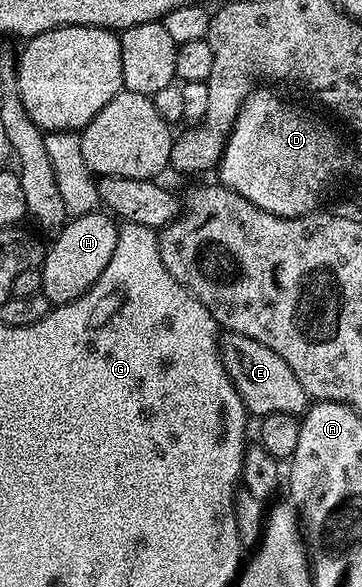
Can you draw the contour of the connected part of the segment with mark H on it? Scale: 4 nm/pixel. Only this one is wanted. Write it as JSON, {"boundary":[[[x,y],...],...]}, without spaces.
{"boundary":[[[111,213],[80,214],[65,222],[47,247],[40,271],[40,288],[52,304],[61,306],[81,298],[102,276],[120,239],[120,226]]]}

